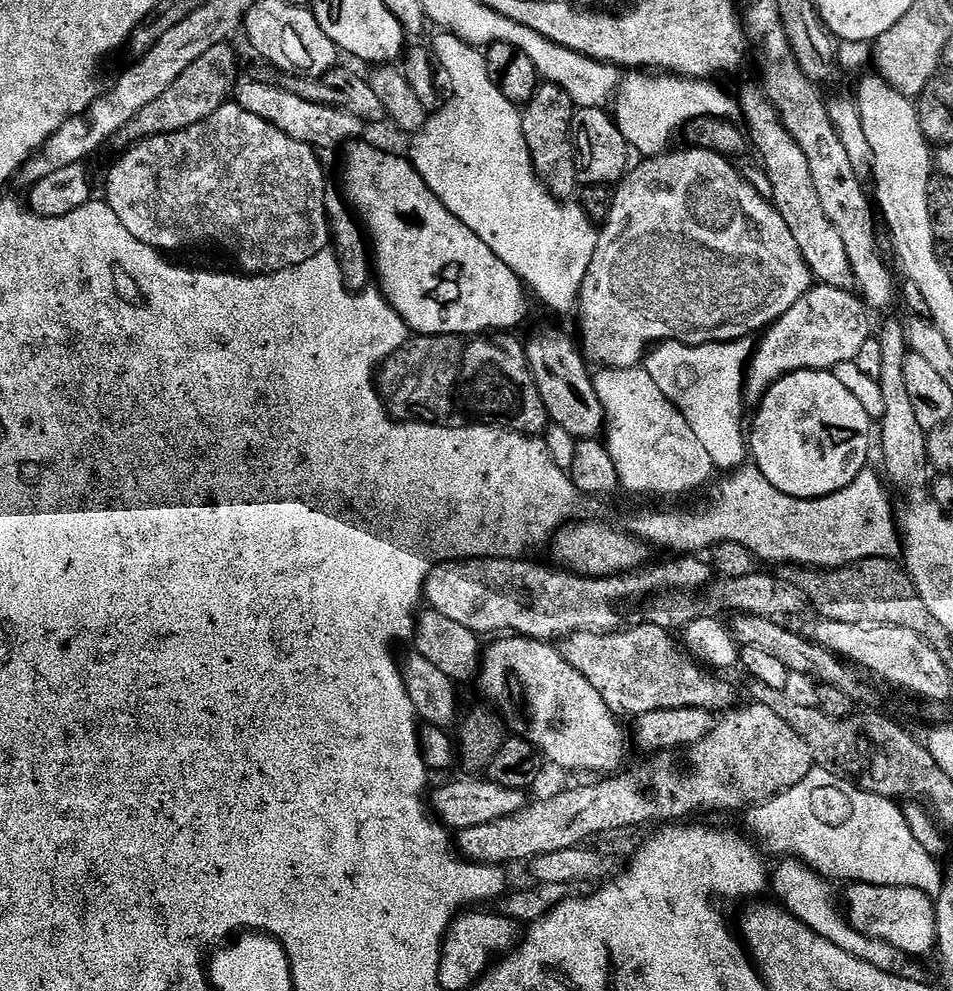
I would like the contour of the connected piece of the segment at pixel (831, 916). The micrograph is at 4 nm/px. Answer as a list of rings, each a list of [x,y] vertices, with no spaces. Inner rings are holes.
[[[795,858],[783,859],[777,870],[774,872],[774,882],[778,884],[777,899],[781,905],[788,909],[792,915],[798,917],[800,921],[808,928],[813,929],[815,933],[825,935],[829,940],[835,940],[836,945],[846,950],[846,954],[854,954],[862,962],[870,962],[870,966],[878,966],[878,970],[883,972],[896,972],[899,969],[901,953],[895,948],[890,947],[886,942],[881,940],[872,940],[868,936],[863,936],[860,932],[855,932],[852,925],[848,923],[843,915],[836,913],[834,898],[830,895],[829,884],[815,869],[808,867],[803,861]]]

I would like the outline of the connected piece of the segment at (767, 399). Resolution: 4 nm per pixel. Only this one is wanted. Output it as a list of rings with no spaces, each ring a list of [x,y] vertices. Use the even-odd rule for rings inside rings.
[[[805,370],[783,376],[782,379],[776,380],[770,385],[755,412],[756,417],[752,420],[752,434],[750,430],[750,456],[756,469],[766,478],[766,482],[770,482],[770,486],[782,490],[782,494],[793,496],[799,500],[818,500],[821,496],[829,496],[842,491],[846,486],[850,486],[850,482],[854,482],[854,478],[858,478],[860,472],[865,471],[867,464],[864,463],[868,460],[868,447],[871,444],[873,447],[874,444],[874,422],[868,417],[866,410],[862,410],[862,402],[858,402],[858,398],[854,398],[854,394],[850,394],[850,390],[846,390],[846,386],[842,386],[842,382],[838,382],[835,371]]]

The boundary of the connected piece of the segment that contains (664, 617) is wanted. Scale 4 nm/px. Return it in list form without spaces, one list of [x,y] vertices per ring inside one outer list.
[[[753,570],[746,578],[721,579],[720,584],[713,583],[711,585],[711,588],[713,587],[712,593],[705,600],[700,597],[700,594],[689,594],[684,590],[669,590],[657,595],[651,601],[651,603],[653,602],[652,616],[650,616],[651,623],[657,624],[660,628],[682,630],[690,622],[701,620],[704,616],[720,614],[723,608],[729,608],[732,614],[766,616],[769,618],[796,616],[803,608],[806,608],[803,594],[793,584],[789,584],[787,579],[775,580],[774,577],[767,576],[766,573],[760,571]]]

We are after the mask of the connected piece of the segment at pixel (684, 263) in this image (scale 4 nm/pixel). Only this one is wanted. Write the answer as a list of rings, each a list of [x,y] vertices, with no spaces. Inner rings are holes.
[[[708,150],[692,151],[696,152],[673,151],[663,156],[641,159],[641,164],[637,168],[635,165],[615,189],[610,214],[596,238],[594,258],[586,270],[578,305],[579,339],[582,341],[583,355],[589,361],[597,360],[604,368],[635,368],[645,359],[649,346],[669,340],[679,344],[726,344],[729,340],[751,337],[751,332],[759,333],[782,318],[782,314],[786,314],[786,310],[790,310],[794,302],[801,300],[814,287],[812,271],[806,266],[802,252],[798,250],[798,244],[790,234],[790,228],[786,226],[786,222],[782,222],[782,214],[778,214],[775,207],[765,197],[764,201],[754,189],[744,189],[743,182],[736,177],[735,170],[725,163],[727,161],[723,157],[715,156]]]

